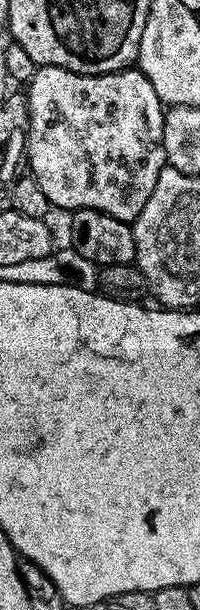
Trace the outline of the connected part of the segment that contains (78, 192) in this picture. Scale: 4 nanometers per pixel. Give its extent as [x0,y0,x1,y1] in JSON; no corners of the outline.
[25,64,167,222]

